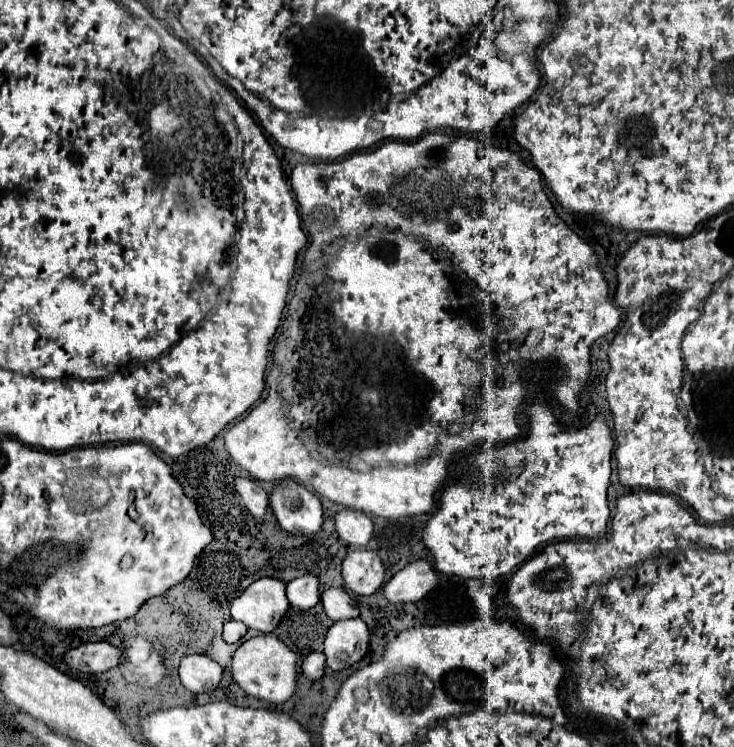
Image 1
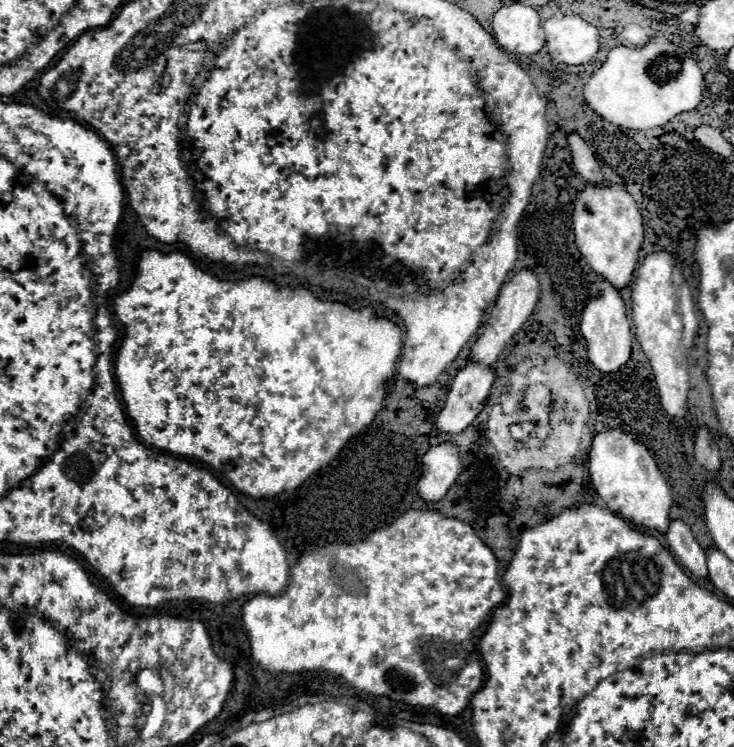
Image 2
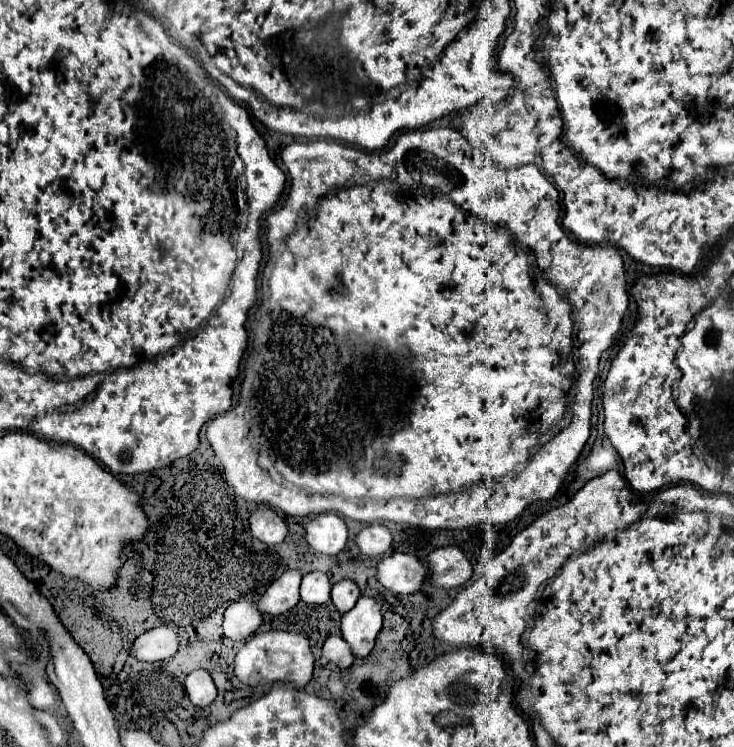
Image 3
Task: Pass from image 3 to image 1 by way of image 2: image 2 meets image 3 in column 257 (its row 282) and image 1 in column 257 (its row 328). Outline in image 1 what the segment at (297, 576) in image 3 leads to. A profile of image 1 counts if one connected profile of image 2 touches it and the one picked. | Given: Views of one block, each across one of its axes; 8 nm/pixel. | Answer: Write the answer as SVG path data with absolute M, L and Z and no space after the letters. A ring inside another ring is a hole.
M260 578L232 602L230 614L248 628L272 632L288 608L290 602L286 598L286 584L276 578Z

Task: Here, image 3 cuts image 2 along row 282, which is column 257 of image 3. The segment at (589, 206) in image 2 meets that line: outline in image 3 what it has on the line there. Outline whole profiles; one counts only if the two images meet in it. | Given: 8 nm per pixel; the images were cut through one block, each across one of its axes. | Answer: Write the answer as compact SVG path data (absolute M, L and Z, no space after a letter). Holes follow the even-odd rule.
M234 602L224 612L224 636L230 640L248 640L262 624L262 614L250 602Z

